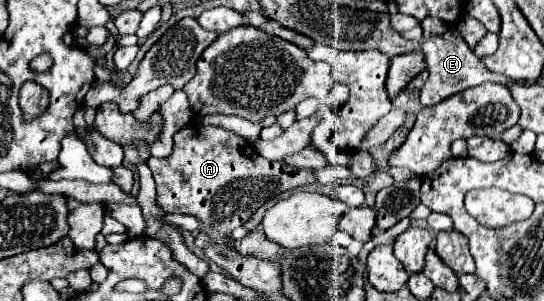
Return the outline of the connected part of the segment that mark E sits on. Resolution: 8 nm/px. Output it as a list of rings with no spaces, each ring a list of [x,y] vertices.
[[[445,31],[443,35],[435,35],[431,39],[423,39],[421,41],[421,51],[425,53],[425,59],[427,59],[427,65],[429,65],[429,79],[427,83],[423,85],[421,89],[421,95],[419,95],[419,101],[423,107],[431,107],[431,105],[437,105],[439,101],[455,95],[455,93],[461,93],[463,89],[469,89],[469,87],[477,87],[485,81],[495,81],[495,83],[505,83],[509,85],[509,77],[501,75],[501,73],[493,73],[489,71],[483,61],[467,47],[465,41],[461,41],[459,33],[457,31]]]

